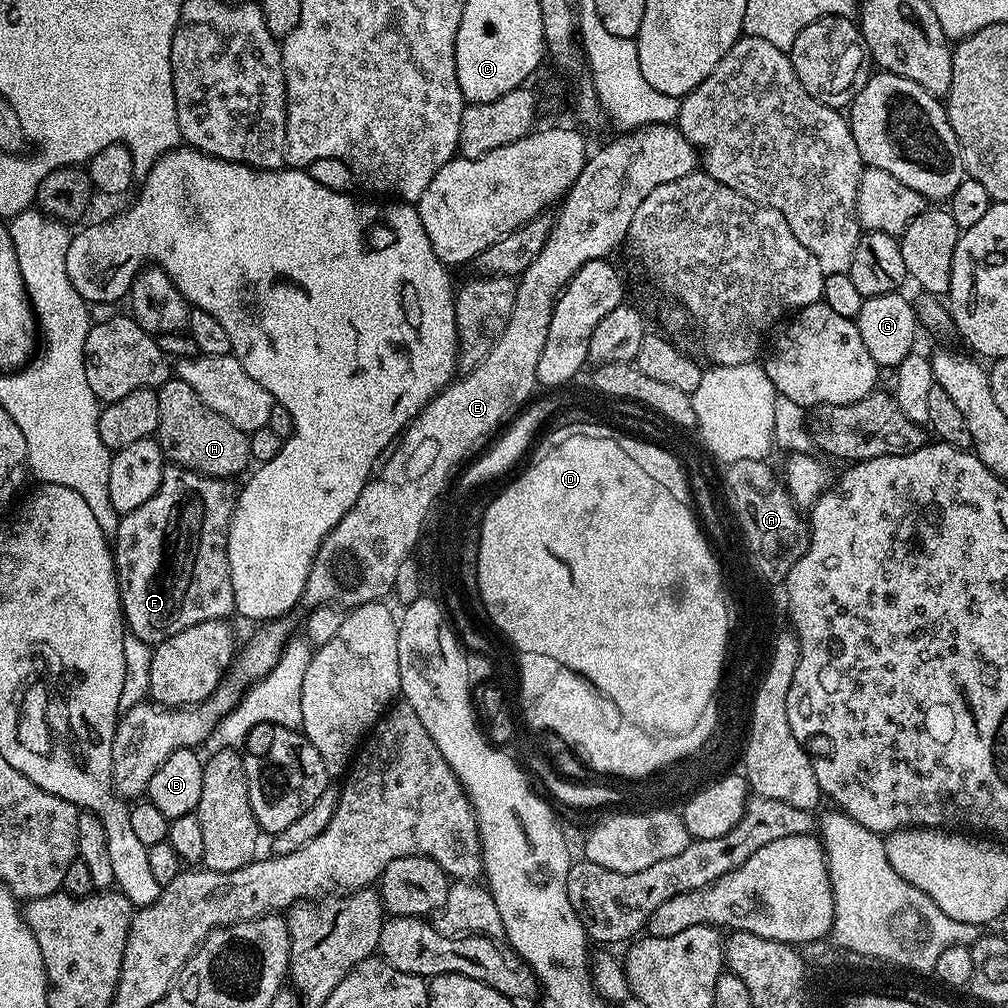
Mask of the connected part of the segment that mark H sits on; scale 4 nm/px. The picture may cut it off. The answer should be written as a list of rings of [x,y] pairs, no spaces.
[[[170,378],[158,390],[158,430],[156,436],[165,457],[177,468],[188,468],[203,476],[236,478],[252,455],[248,445],[249,433],[238,430],[234,422],[222,418],[218,410],[210,410],[185,380]]]

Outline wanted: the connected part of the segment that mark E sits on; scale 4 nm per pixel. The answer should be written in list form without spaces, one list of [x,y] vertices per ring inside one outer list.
[[[675,123],[671,124],[645,124],[642,128],[634,128],[620,134],[617,140],[609,142],[605,148],[600,148],[596,153],[589,155],[584,162],[582,174],[578,174],[578,178],[574,182],[574,186],[568,191],[568,195],[563,197],[562,203],[559,205],[560,213],[555,213],[552,221],[552,229],[550,230],[550,238],[546,238],[546,246],[542,246],[542,254],[538,254],[538,258],[534,258],[534,262],[530,262],[530,266],[526,266],[526,270],[518,278],[516,285],[516,297],[514,298],[514,311],[510,314],[510,322],[506,322],[506,330],[502,330],[502,338],[498,338],[498,342],[494,342],[494,346],[490,350],[490,354],[486,354],[486,358],[477,368],[471,369],[467,374],[461,375],[459,379],[443,388],[440,393],[434,397],[431,402],[426,405],[418,416],[412,419],[412,423],[404,429],[399,437],[398,443],[391,449],[390,455],[383,461],[382,467],[373,475],[372,479],[362,490],[362,494],[358,494],[358,502],[354,502],[354,506],[350,506],[350,510],[342,518],[342,522],[338,522],[338,526],[334,526],[334,530],[330,530],[330,534],[326,534],[326,538],[320,543],[318,554],[312,563],[310,570],[310,578],[306,578],[306,590],[304,591],[303,603],[309,609],[317,608],[319,604],[334,604],[344,610],[351,610],[362,606],[363,604],[374,604],[385,599],[384,595],[391,593],[396,587],[396,575],[398,574],[398,566],[406,559],[409,559],[410,553],[417,547],[420,541],[421,533],[424,531],[424,523],[429,513],[433,511],[434,505],[441,499],[441,492],[446,485],[453,479],[456,467],[463,462],[467,456],[475,457],[533,399],[532,391],[538,388],[536,383],[536,375],[538,374],[538,358],[542,358],[542,346],[546,346],[546,333],[550,331],[550,318],[554,314],[554,306],[556,299],[563,292],[564,287],[570,282],[570,278],[578,270],[582,270],[582,266],[586,266],[586,262],[591,260],[602,260],[611,257],[611,252],[619,246],[620,243],[625,243],[628,240],[628,227],[634,218],[634,214],[638,210],[638,206],[642,206],[642,201],[645,200],[646,194],[650,194],[650,190],[654,190],[658,186],[662,186],[666,182],[674,182],[678,178],[686,178],[686,174],[697,171],[698,168],[698,153],[696,147],[688,141],[683,134],[680,133],[679,127]]]

